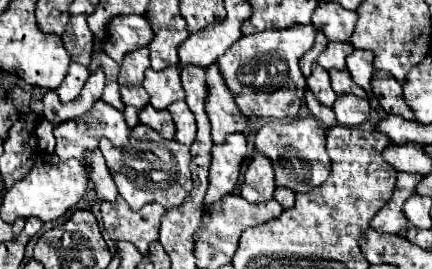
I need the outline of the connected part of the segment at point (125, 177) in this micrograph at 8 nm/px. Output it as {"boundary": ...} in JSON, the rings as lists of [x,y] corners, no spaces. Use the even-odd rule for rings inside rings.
{"boundary":[[[138,124],[132,134],[130,142],[124,148],[114,148],[110,140],[100,140],[100,150],[106,158],[106,164],[112,172],[112,178],[118,186],[120,196],[128,202],[130,208],[138,210],[144,204],[158,202],[166,210],[180,208],[188,192],[192,190],[192,176],[190,176],[190,152],[188,146],[182,146],[174,140],[160,138],[154,130]]]}

